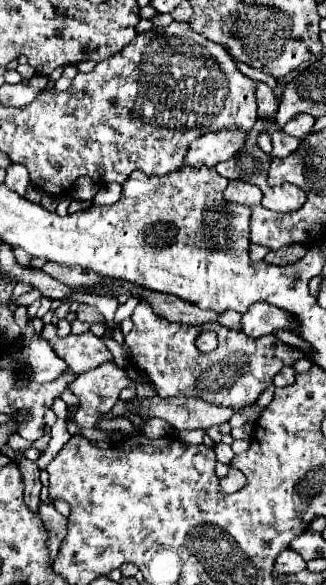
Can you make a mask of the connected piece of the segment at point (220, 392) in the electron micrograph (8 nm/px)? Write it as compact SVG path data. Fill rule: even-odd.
M139 301L131 315L131 321L133 329L129 335L125 335L129 361L139 373L145 375L145 379L163 399L179 395L197 397L239 413L239 409L245 409L245 405L253 405L257 401L261 391L271 385L281 367L293 365L297 359L305 357L303 351L279 341L275 335L265 335L255 341L239 331L221 327L219 323L189 327L183 323L165 321L165 317L157 317L157 313L153 313L147 301ZM203 329L213 329L217 337L221 333L227 335L223 343L219 341L213 353L201 353L195 345L195 339Z

